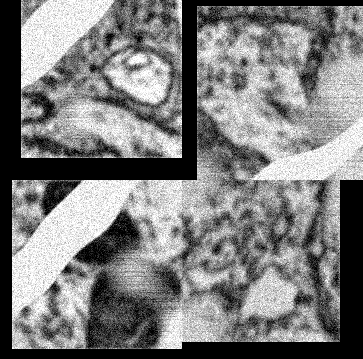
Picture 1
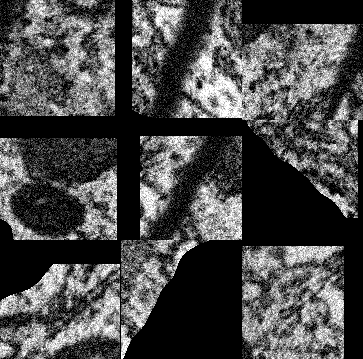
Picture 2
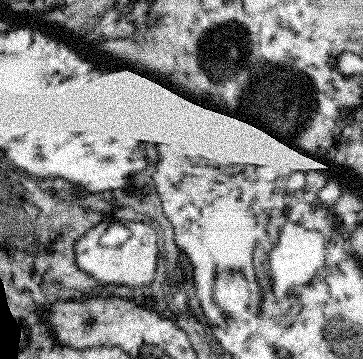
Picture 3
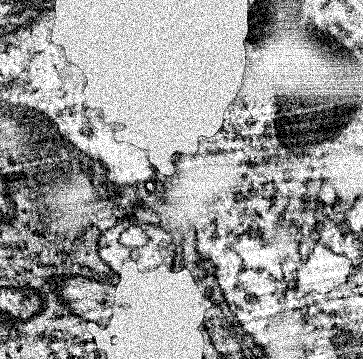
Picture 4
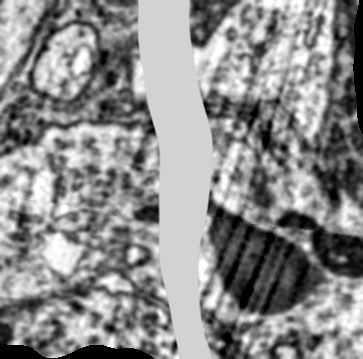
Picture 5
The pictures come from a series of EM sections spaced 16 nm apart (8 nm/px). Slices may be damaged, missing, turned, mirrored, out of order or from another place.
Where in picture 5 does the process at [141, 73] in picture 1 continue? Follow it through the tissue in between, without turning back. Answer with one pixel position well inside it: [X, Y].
[50, 74]

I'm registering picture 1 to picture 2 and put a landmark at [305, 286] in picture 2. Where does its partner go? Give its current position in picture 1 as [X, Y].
[245, 264]

